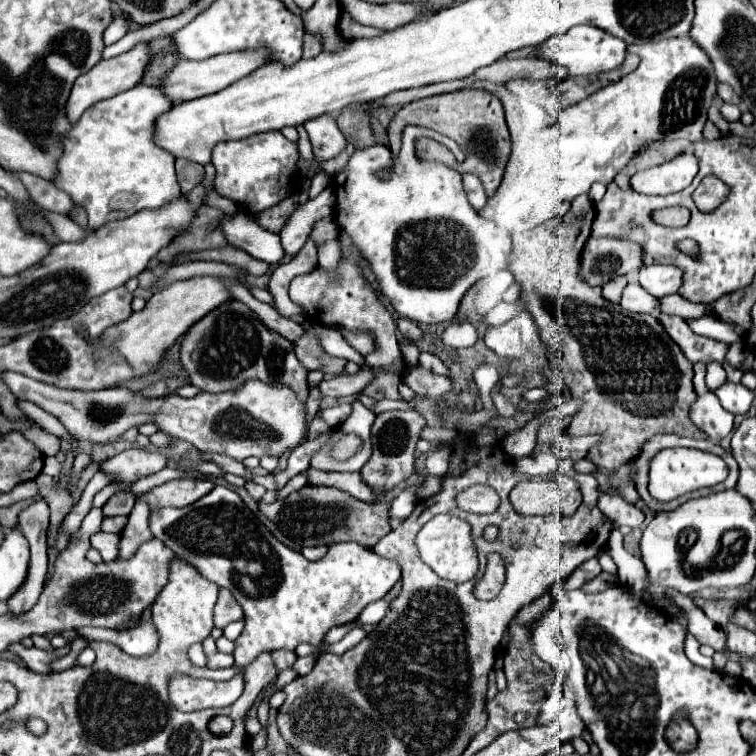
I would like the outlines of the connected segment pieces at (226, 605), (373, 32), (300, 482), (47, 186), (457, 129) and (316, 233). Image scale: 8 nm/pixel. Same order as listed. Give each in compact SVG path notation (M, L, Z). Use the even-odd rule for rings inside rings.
M221 588L217 604L213 608L215 628L225 628L229 622L235 622L235 620L241 620L241 618L243 618L241 606L237 604L237 600L233 600L233 596L227 588Z
M347 12L341 14L339 32L341 32L341 36L343 36L345 40L355 40L355 38L377 38L377 36L385 34L385 32L379 30L379 28L369 28L369 26L357 24Z
M302 472L287 482L287 484L278 492L277 499L283 500L292 492L300 490L303 486L308 484L306 472Z
M19 172L15 174L27 188L29 196L45 210L49 212L57 212L57 214L69 214L73 210L73 200L69 198L69 194L57 190L49 180L43 180L39 176L27 174L27 172Z
M465 88L465 90L457 90L453 92L453 96L449 94L439 94L439 96L429 96L429 98L421 98L415 100L413 104L405 104L393 118L393 122L389 124L389 148L393 152L393 156L399 152L401 148L401 136L405 126L427 126L439 134L449 136L451 140L455 140L461 150L467 154L465 158L465 172L471 172L475 176L487 172L487 168L493 168L499 164L501 170L501 162L503 162L503 170L505 164L509 160L509 152L511 152L511 142L509 142L509 130L505 124L505 116L503 116L503 106L499 102L499 98L487 90L481 88ZM489 148L505 148L505 160L491 156L489 158Z
M323 218L323 220L317 220L317 224L313 226L311 236L315 238L317 244L321 244L321 242L325 242L325 240L335 238L337 232L339 232L339 230L337 230L337 224L333 222L333 218Z

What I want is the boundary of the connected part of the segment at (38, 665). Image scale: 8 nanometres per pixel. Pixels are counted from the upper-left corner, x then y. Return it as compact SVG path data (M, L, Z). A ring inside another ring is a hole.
M17 642L17 644L11 644L9 650L11 650L13 654L17 654L17 656L21 656L21 660L23 660L33 672L49 674L51 673L50 664L53 660L65 656L70 650L70 645L47 652L47 650L35 648L35 646L33 646L33 648L25 648L25 646L21 646L21 644Z

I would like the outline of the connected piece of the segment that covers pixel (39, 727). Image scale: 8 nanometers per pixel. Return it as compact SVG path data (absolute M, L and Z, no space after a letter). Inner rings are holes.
M27 718L25 726L27 726L27 730L29 730L31 734L35 734L35 736L41 736L41 734L47 732L47 724L45 724L41 718Z

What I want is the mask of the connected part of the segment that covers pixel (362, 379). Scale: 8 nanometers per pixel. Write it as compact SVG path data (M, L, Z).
M361 364L359 372L355 372L355 374L337 374L331 380L323 380L319 384L319 390L323 396L333 396L333 398L355 396L367 384L371 384L373 378L375 378L375 370L367 364Z

